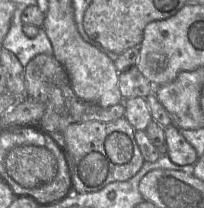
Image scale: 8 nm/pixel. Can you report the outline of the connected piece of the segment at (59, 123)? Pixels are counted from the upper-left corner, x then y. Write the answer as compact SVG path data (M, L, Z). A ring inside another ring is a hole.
M39 54L28 62L25 66L25 86L28 98L40 101L45 105L45 113L38 125L51 133L63 132L72 123L111 122L125 115L123 103L102 107L79 98L71 86L66 69L53 55Z

